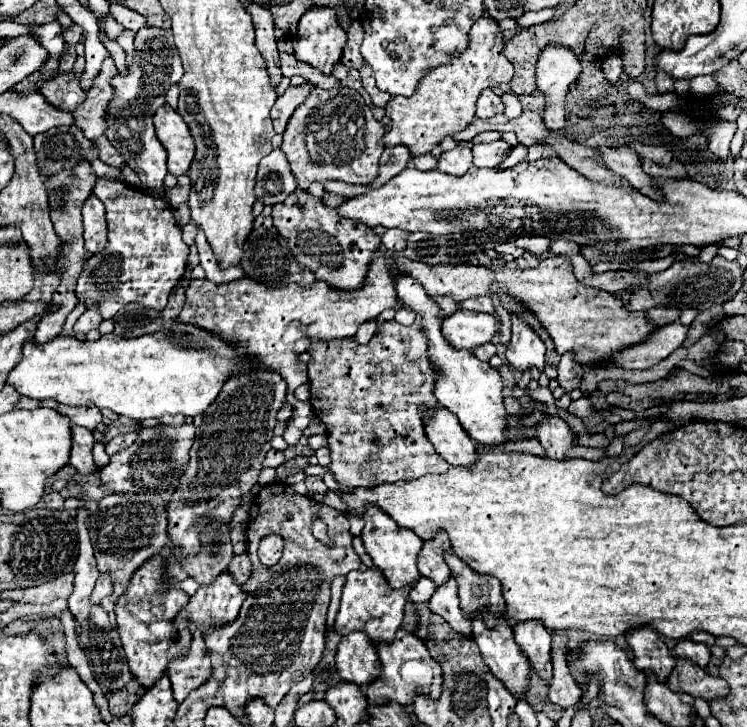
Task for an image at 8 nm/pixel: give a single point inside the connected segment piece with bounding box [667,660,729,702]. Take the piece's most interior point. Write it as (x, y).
(687, 678)

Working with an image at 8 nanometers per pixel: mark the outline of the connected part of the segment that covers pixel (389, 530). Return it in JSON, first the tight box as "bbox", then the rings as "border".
{"bbox":[361,504,423,588],"border":[[[373,504],[365,510],[363,520],[365,520],[365,528],[361,532],[361,540],[373,564],[383,572],[387,584],[391,588],[405,588],[405,586],[417,584],[417,580],[421,578],[417,570],[417,556],[421,552],[423,540],[415,532],[399,528],[395,520],[389,520],[389,516],[385,516],[379,508],[373,508]]]}

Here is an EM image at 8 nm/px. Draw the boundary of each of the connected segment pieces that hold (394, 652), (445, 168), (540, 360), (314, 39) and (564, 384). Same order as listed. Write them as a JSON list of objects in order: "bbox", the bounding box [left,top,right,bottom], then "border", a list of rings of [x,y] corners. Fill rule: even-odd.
[{"bbox":[367,630,443,706],"border":[[[397,630],[395,640],[391,644],[381,644],[377,648],[377,654],[379,654],[379,660],[383,664],[383,676],[367,686],[369,704],[381,706],[381,704],[397,702],[401,706],[411,706],[413,698],[419,694],[429,696],[433,700],[437,700],[441,696],[441,688],[443,688],[441,666],[437,662],[433,662],[427,646],[421,640],[417,640],[415,634],[409,634],[405,630]],[[417,664],[421,668],[415,668]]]},{"bbox":[437,146,473,176],"border":[[[457,146],[457,148],[441,154],[437,168],[445,174],[463,176],[471,168],[471,160],[473,160],[471,148],[469,146]]]},{"bbox":[507,316,545,372],"border":[[[517,316],[513,320],[513,336],[507,346],[507,362],[519,372],[537,368],[545,372],[545,344],[543,340]]]},{"bbox":[293,8,347,74],"border":[[[311,8],[309,12],[305,12],[305,16],[301,18],[301,24],[299,24],[299,32],[297,36],[293,38],[293,56],[299,60],[299,62],[305,62],[313,68],[317,68],[319,72],[323,74],[331,74],[333,72],[333,66],[339,64],[341,60],[341,54],[343,54],[343,48],[345,48],[345,42],[347,42],[347,34],[345,30],[337,24],[337,18],[335,18],[335,10],[333,8]]]},{"bbox":[557,354,583,394],"border":[[[569,354],[561,356],[561,362],[559,362],[559,366],[557,366],[557,372],[559,372],[557,382],[559,382],[559,386],[561,386],[567,394],[569,394],[571,390],[577,390],[577,388],[579,388],[581,378],[583,378],[583,366],[577,364],[577,362],[573,360],[573,356],[569,356]]]}]

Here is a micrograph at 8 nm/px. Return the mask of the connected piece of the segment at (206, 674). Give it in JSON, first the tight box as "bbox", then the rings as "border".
{"bbox":[167,630,211,704],"border":[[[197,630],[193,634],[189,654],[185,658],[173,660],[173,664],[169,664],[169,672],[167,672],[167,676],[171,678],[171,684],[173,684],[175,700],[179,704],[195,688],[199,688],[201,684],[205,684],[211,678],[211,664],[207,664],[207,662],[209,662],[209,656],[207,656],[207,646],[203,642],[203,632]]]}

